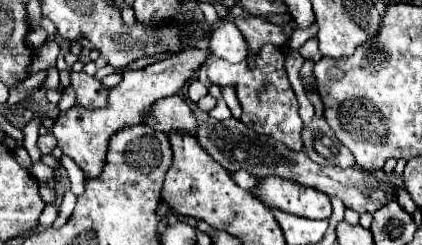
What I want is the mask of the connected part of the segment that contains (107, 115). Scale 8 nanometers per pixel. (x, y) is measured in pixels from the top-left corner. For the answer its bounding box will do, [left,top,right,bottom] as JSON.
[52,48,210,180]

